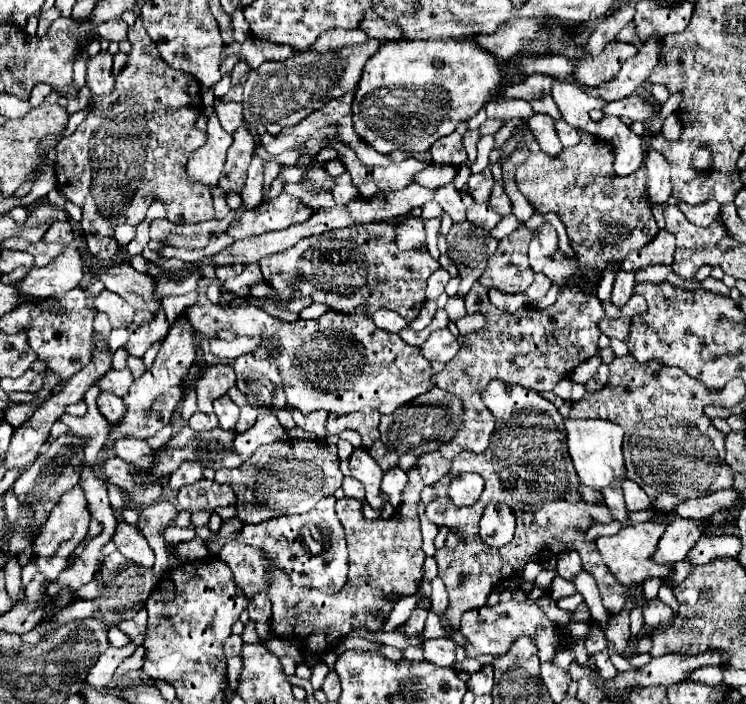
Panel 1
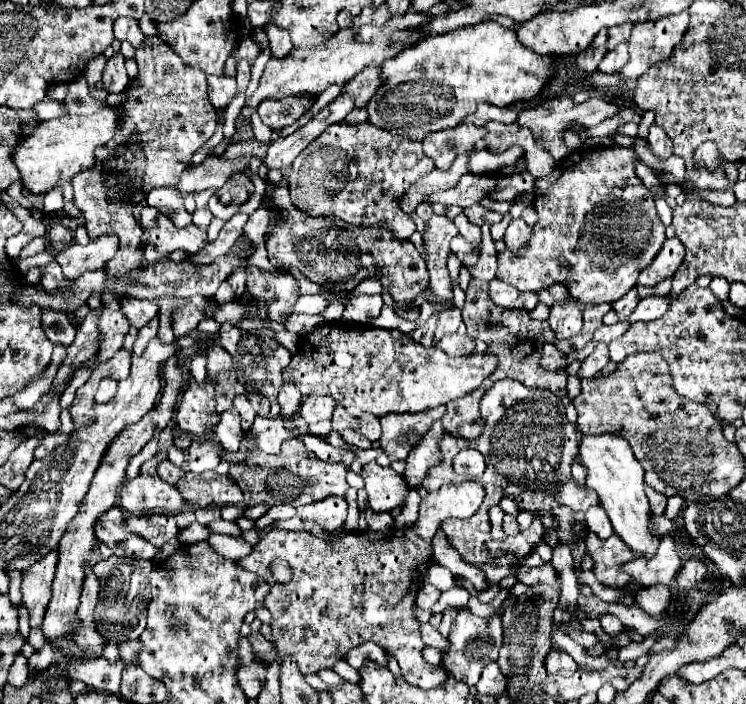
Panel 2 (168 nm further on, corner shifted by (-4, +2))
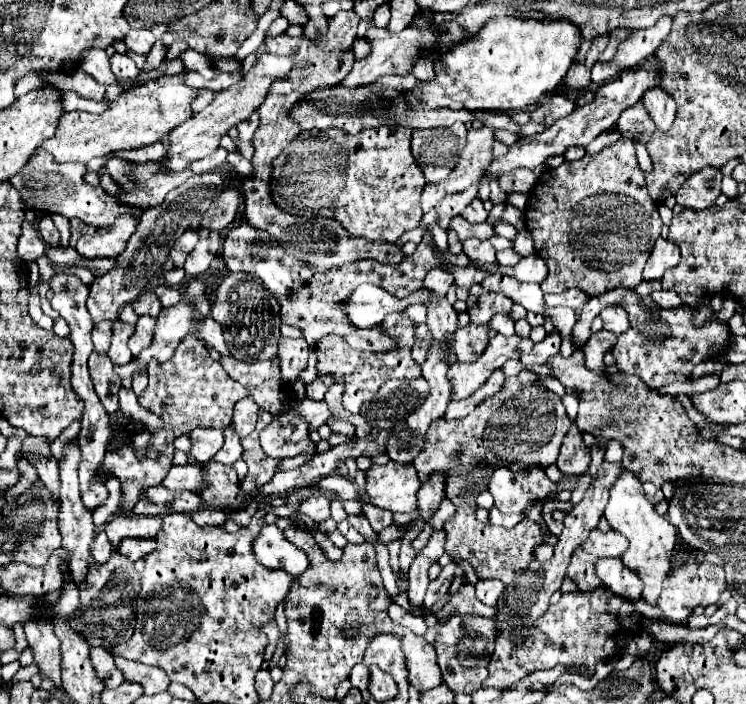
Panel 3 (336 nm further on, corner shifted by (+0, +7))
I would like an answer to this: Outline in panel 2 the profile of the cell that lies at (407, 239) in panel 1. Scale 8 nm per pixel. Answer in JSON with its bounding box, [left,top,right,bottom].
[425,216,457,302]

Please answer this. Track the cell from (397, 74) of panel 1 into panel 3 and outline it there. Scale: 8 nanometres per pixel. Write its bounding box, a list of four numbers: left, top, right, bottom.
[435,17,581,111]

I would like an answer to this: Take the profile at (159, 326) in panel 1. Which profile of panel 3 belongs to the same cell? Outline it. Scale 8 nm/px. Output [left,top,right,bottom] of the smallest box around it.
[129,315,155,357]

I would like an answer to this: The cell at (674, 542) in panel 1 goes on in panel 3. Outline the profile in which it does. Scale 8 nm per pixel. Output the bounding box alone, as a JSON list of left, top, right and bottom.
[595,559,643,601]

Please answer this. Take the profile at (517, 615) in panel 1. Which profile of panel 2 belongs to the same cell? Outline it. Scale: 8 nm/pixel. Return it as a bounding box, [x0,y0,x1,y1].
[443,610,503,686]

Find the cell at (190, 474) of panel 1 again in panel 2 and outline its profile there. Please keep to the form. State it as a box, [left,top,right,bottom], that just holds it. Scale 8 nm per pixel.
[187,436,223,474]

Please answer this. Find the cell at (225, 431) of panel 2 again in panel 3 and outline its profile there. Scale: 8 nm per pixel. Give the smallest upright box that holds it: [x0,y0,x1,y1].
[213,427,241,465]

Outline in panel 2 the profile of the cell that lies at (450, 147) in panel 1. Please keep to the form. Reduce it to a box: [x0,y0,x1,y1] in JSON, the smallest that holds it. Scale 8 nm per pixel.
[423,122,485,170]

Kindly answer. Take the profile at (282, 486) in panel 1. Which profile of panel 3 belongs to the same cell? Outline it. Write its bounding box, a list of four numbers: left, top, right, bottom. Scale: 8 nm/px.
[241,433,277,493]

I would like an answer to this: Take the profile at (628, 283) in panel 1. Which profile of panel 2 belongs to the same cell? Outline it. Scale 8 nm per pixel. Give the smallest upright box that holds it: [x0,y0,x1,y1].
[613,288,639,320]

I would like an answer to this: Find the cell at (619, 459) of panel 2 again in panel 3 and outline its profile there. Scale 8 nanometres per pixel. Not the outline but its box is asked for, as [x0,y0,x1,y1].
[605,471,679,589]

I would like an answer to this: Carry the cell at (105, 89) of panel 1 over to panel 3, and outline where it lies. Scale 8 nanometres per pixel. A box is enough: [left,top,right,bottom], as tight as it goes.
[111,53,140,79]

